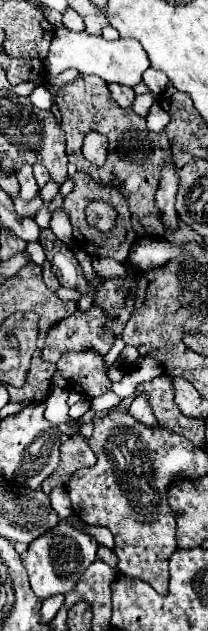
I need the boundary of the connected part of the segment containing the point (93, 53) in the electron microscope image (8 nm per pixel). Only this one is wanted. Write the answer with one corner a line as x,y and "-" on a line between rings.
62,26
62,28
56,28
44,66
46,66
48,76
60,74
62,70
68,70
68,68
76,68
84,76
94,74
106,80
108,84
124,84
124,86
134,88
142,82
142,74
150,68
150,62
138,40
120,38
120,40
108,42
102,36
90,36
88,32
72,32

